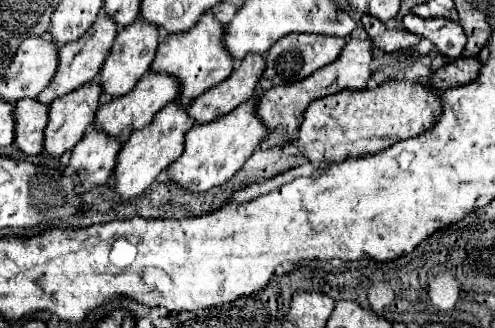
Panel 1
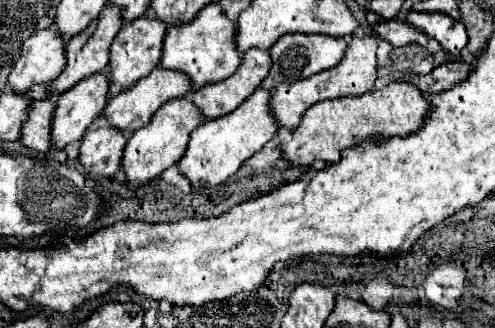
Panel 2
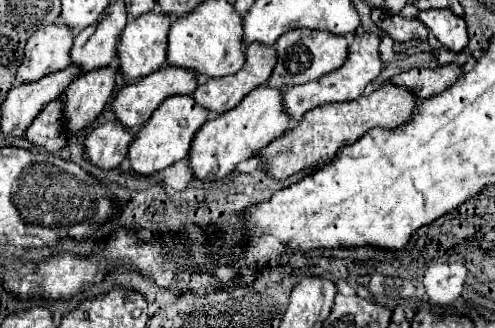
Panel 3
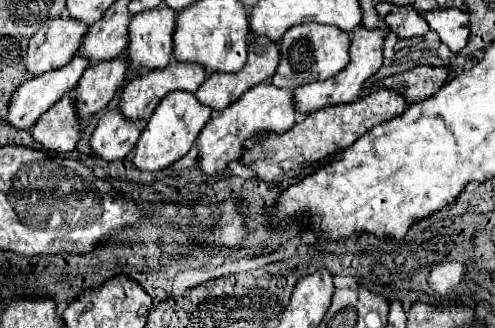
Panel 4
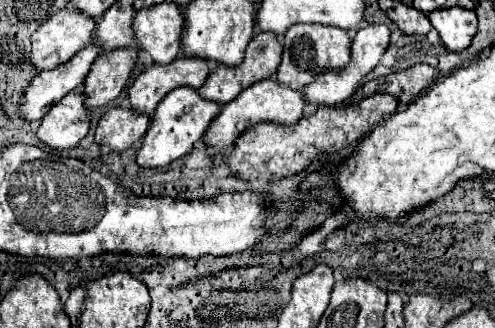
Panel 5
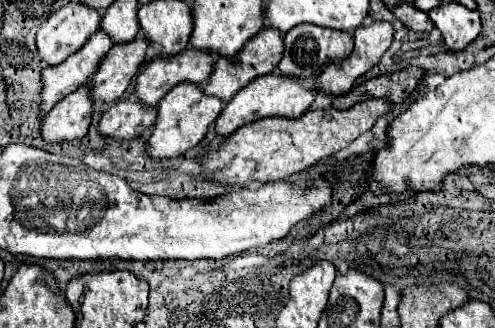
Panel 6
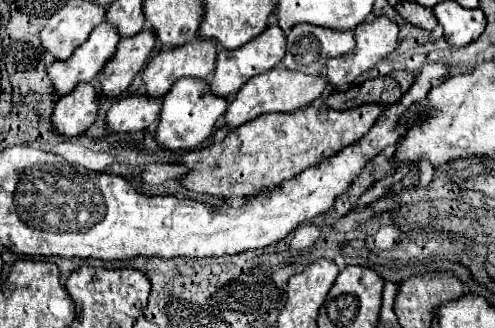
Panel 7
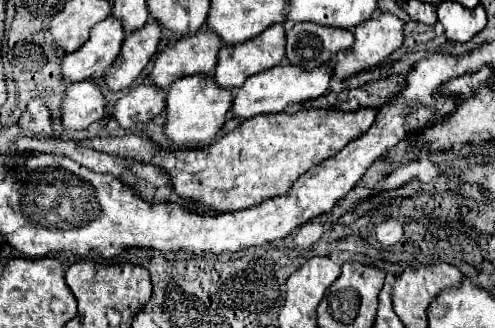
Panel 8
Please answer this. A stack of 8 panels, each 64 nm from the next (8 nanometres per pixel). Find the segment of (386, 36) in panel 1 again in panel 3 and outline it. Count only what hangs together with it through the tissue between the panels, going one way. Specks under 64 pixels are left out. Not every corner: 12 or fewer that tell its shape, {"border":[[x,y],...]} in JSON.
{"border":[[372,10],[372,20],[396,42],[426,40],[418,18]]}

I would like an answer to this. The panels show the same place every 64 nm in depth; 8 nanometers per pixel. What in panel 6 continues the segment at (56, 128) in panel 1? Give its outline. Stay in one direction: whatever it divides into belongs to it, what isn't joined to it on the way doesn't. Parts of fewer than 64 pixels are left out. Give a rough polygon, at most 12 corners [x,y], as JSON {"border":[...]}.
{"border":[[144,36],[114,44],[92,76],[92,98],[116,102],[142,66]]}

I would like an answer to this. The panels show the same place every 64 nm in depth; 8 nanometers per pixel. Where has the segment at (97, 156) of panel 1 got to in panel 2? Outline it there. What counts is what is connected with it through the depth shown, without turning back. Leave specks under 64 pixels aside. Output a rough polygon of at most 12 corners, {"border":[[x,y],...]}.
{"border":[[118,128],[88,130],[80,162],[92,174],[120,170],[126,136]]}

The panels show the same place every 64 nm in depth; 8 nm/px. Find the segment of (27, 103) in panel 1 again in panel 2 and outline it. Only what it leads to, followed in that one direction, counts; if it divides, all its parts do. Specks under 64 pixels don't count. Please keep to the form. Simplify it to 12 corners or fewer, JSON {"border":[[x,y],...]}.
{"border":[[52,100],[34,102],[20,140],[30,150],[52,148]]}

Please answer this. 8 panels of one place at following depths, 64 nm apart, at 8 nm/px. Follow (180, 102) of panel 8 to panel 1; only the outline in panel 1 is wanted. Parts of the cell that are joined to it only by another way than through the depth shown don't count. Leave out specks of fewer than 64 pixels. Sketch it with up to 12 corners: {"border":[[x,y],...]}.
{"border":[[170,102],[132,132],[112,188],[138,196],[184,150],[194,126]]}

